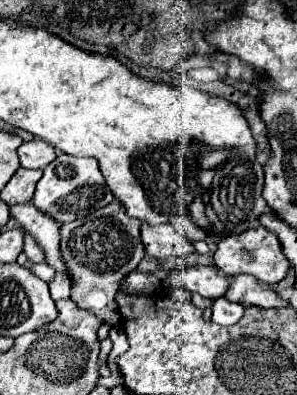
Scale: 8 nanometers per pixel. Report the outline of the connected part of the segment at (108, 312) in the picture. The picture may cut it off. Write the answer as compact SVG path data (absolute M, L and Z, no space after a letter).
M113 200L109 206L81 220L61 226L61 260L65 260L73 282L71 298L79 308L103 318L103 322L109 326L115 326L119 318L117 304L113 300L117 284L121 284L121 280L125 280L125 276L133 272L145 256L139 240L139 226L141 220L127 216L125 206L119 200Z

